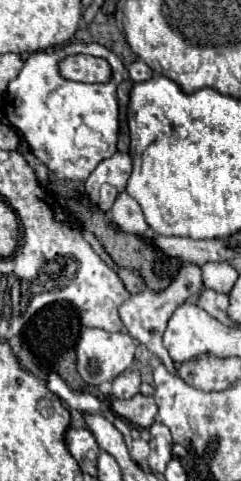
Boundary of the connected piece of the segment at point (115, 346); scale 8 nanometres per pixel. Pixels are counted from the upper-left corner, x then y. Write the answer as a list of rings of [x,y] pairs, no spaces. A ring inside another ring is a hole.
[[[86,328],[78,340],[78,374],[90,386],[112,382],[134,360],[136,344],[126,332]]]

